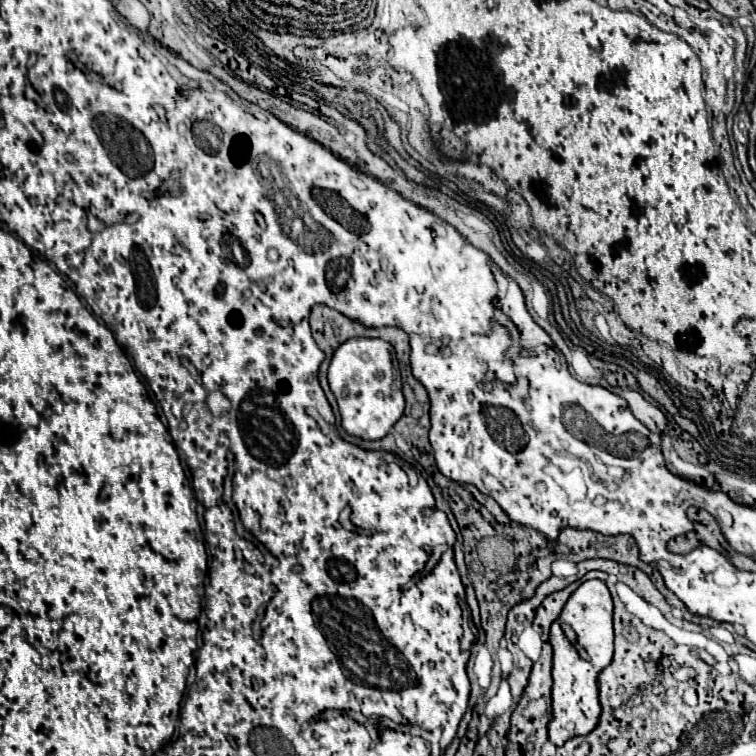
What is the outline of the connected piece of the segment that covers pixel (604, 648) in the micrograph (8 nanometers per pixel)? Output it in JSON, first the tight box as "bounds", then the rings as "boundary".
{"bounds":[549,580,613,746],"boundary":[[[585,580],[569,596],[557,620],[549,630],[553,646],[553,718],[549,720],[549,740],[561,746],[565,740],[589,734],[601,714],[597,700],[597,674],[613,658],[613,602],[601,580]]]}

